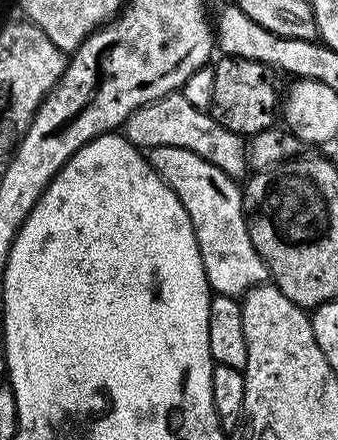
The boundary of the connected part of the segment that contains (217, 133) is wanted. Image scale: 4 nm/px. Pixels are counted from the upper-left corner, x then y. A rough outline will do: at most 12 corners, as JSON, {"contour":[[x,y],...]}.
{"contour":[[181,91],[133,111],[144,151],[185,147],[232,179],[249,173],[245,138]]}

